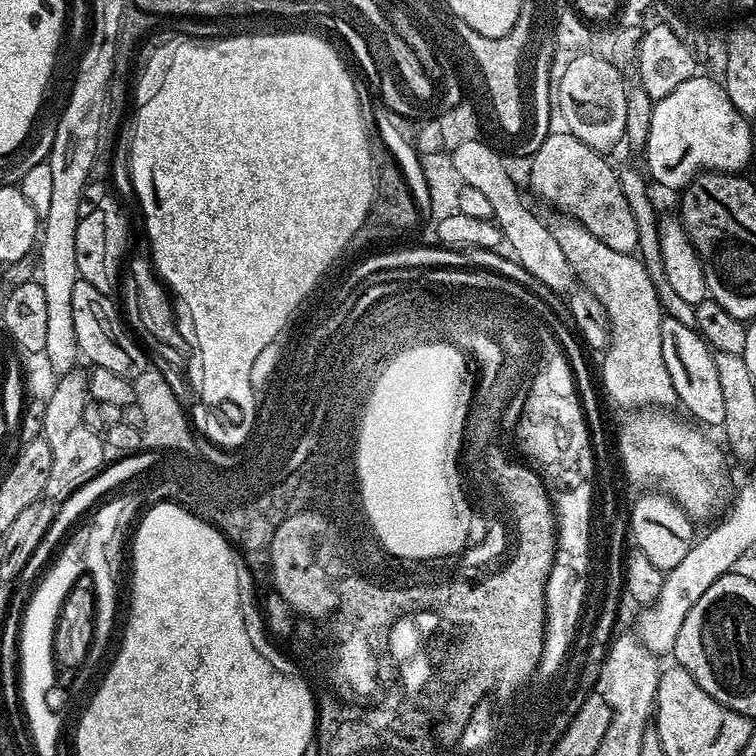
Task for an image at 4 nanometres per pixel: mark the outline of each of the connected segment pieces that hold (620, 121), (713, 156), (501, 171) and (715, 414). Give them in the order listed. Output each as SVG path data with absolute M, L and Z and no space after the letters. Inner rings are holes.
M589 52L573 55L569 60L572 61L565 66L561 76L559 73L558 83L554 88L558 112L560 110L564 115L563 127L586 142L586 146L601 154L608 154L619 140L621 143L625 139L628 88L620 73L623 71L617 65L606 62L606 58L598 58Z
M703 74L691 76L682 82L682 86L670 90L666 98L653 103L648 145L644 149L644 155L648 158L647 175L664 188L683 190L701 172L743 173L744 167L752 160L752 128L748 124L751 124L749 117L738 114L734 102L730 102L730 94L726 94L719 79L711 80Z
M484 138L474 141L464 141L450 149L450 155L458 174L462 174L464 187L479 190L492 207L491 219L496 221L502 233L505 245L512 247L511 255L515 261L526 269L541 285L552 292L573 291L578 277L566 259L562 246L558 246L558 238L550 234L547 223L539 220L530 209L524 205L524 196L508 169L509 161L499 156L496 149ZM573 283L573 284L572 284Z
M665 315L662 322L662 358L666 361L666 370L670 370L670 382L674 382L679 407L684 407L689 412L687 415L701 425L720 426L726 418L725 401L722 399L713 349L709 348L703 336L693 325L683 324L673 316Z

